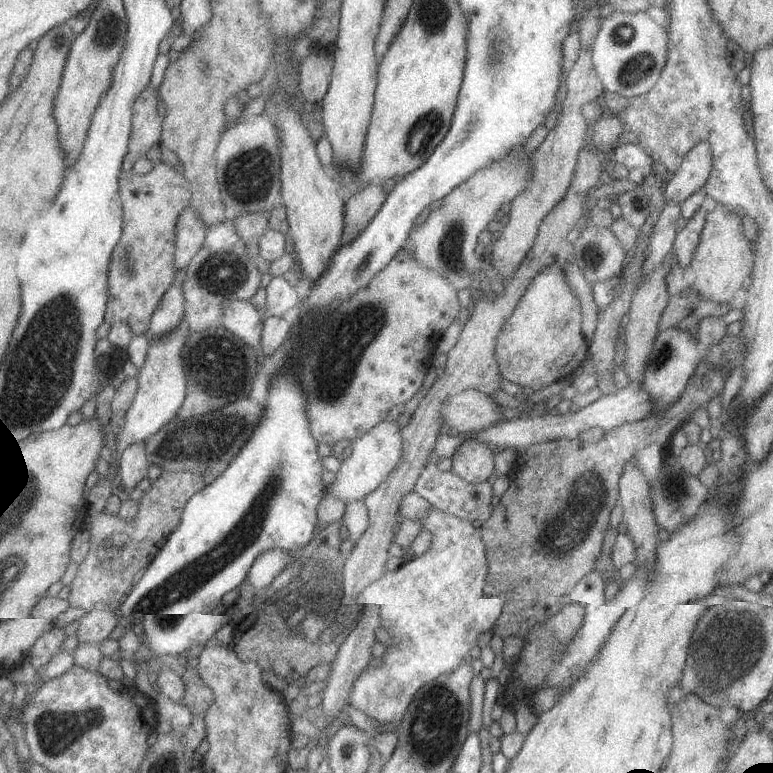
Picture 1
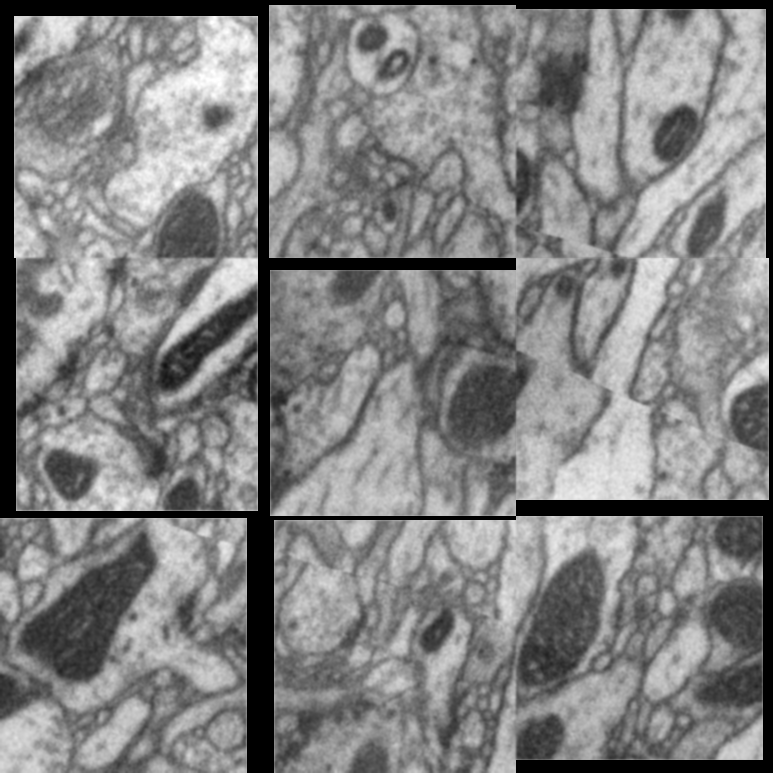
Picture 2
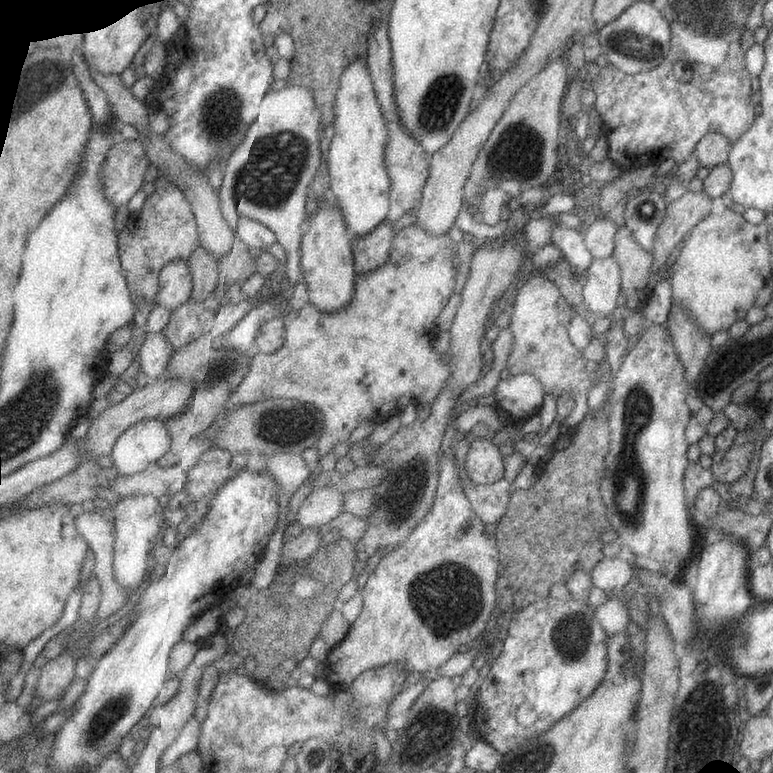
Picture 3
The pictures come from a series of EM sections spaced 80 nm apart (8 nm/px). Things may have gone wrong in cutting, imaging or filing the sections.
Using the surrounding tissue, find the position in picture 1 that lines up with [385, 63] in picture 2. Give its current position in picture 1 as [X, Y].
[631, 63]

